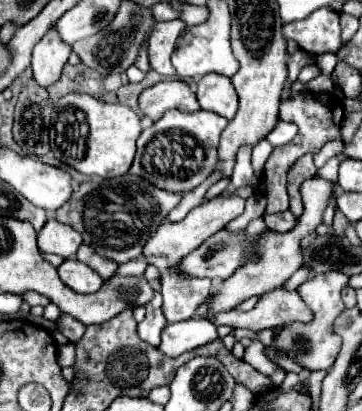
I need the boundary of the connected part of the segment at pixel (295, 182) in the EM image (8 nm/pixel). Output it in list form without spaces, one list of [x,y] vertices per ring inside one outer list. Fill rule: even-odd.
[[[313,154],[301,156],[287,174],[287,192],[289,192],[289,210],[299,216],[301,214],[301,196],[299,196],[299,184],[311,176],[318,174],[318,169],[313,164]]]

